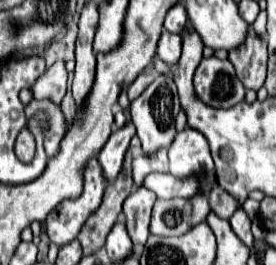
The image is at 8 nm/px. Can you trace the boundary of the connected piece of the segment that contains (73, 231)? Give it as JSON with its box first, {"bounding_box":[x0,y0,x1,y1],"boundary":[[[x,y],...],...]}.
{"bounding_box":[47,157,105,245],"boundary":[[[91,157],[83,171],[83,193],[77,199],[61,201],[47,217],[47,235],[55,245],[67,245],[77,237],[85,219],[99,207],[105,191],[105,179],[95,157]]]}

